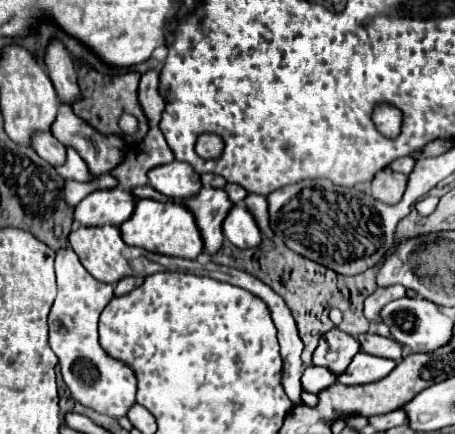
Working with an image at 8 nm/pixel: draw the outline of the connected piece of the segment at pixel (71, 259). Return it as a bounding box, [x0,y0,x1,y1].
[48,247,136,417]

